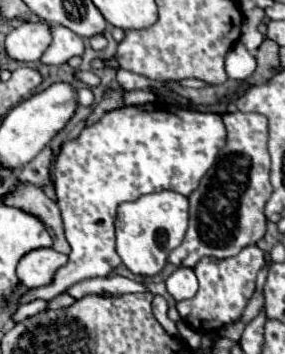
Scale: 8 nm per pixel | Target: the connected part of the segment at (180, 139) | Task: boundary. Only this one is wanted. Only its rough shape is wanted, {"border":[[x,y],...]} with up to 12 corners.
{"border":[[121,106],[61,146],[71,246],[51,300],[109,276],[117,206],[189,196],[223,144],[219,114]]}

